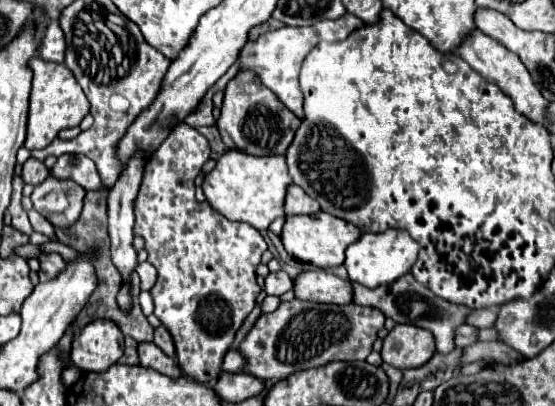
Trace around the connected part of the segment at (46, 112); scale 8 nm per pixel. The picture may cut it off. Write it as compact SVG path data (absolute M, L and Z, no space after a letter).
M39 56L31 58L27 64L33 72L33 82L31 82L31 96L29 96L29 116L27 116L27 138L25 138L25 148L35 150L35 148L45 148L49 146L59 130L79 126L81 120L89 114L89 102L77 84L75 76L65 64L55 64L41 60Z

